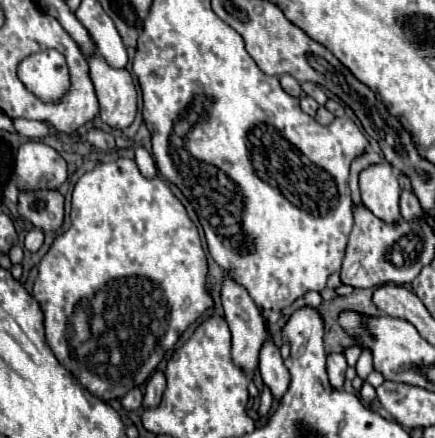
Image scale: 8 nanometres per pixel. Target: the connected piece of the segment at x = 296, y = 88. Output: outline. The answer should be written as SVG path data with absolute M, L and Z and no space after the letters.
M283 74L283 76L279 78L279 82L281 82L281 88L283 88L289 96L299 96L299 94L301 94L299 82L297 82L295 78L291 78L289 74Z

